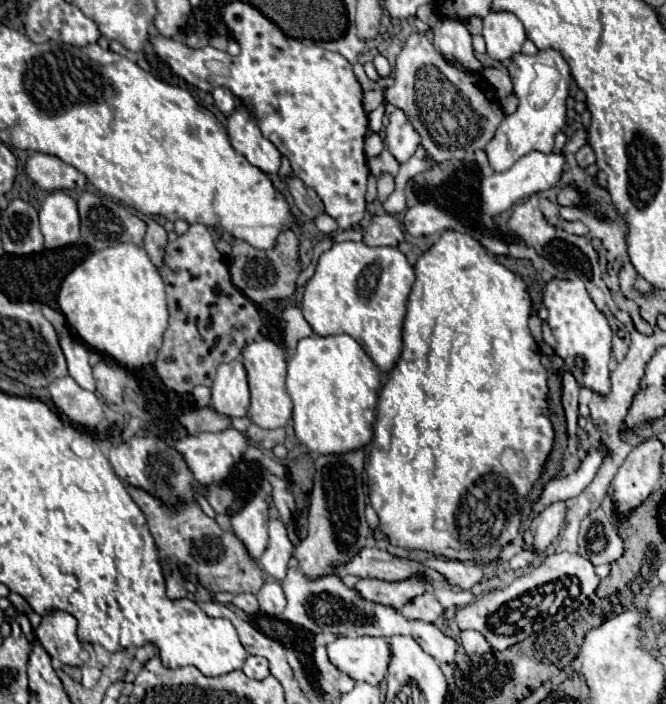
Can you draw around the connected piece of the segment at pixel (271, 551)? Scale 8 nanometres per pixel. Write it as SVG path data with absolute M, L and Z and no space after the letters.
M272 519L270 521L270 541L268 541L264 555L260 557L260 565L270 577L284 579L290 555L292 555L292 543L286 535L286 527L280 519Z

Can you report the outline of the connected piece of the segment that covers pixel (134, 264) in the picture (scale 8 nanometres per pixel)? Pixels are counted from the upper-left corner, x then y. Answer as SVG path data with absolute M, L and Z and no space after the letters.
M120 243L116 247L108 247L92 253L84 259L74 271L66 275L58 293L58 307L68 325L94 349L100 353L108 353L118 363L126 367L142 367L156 359L158 349L162 347L162 333L168 327L168 311L166 311L166 295L164 283L158 275L158 269L148 259L146 251L134 243Z

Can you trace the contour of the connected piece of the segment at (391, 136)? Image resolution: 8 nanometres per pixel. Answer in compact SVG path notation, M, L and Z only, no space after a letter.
M400 109L390 115L390 125L386 127L386 133L386 145L398 163L408 161L420 145L420 135L416 135L416 129L412 127L412 123L408 123L408 117Z

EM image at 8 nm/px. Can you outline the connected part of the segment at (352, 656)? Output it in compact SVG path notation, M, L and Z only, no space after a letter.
M338 637L326 645L328 659L354 681L378 685L390 661L388 643L380 637Z

